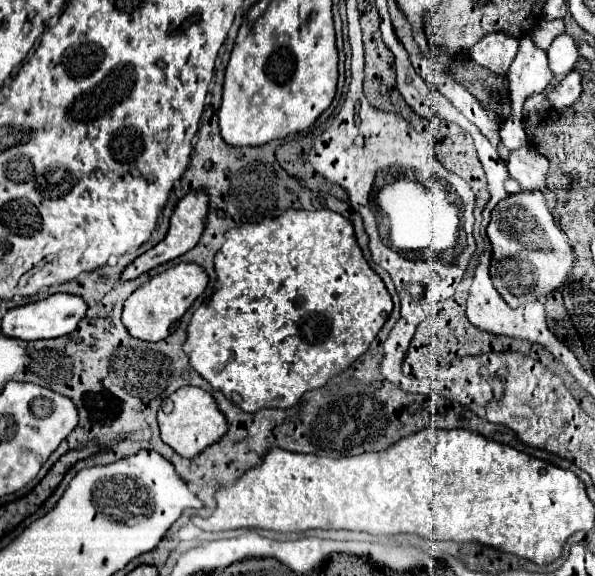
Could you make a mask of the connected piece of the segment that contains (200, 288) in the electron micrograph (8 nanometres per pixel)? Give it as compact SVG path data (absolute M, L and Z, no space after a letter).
M178 263L168 267L164 273L158 273L148 283L138 287L124 305L122 323L126 325L128 333L136 339L144 341L162 341L170 335L172 327L182 319L182 315L190 309L190 305L204 293L208 285L206 271L196 263Z

